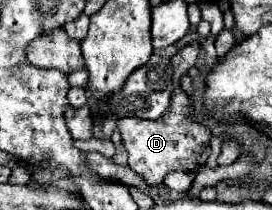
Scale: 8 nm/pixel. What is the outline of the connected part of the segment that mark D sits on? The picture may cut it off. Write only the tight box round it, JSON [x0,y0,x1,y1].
[118,42,210,186]

